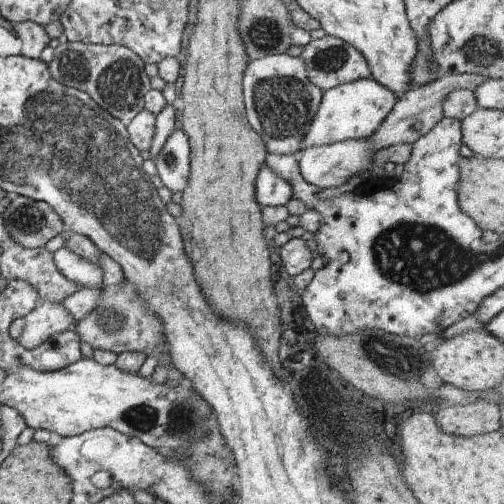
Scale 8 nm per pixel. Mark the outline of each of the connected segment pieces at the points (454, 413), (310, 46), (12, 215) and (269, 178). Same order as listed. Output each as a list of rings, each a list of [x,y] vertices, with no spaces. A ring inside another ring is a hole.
[[[486,400],[446,407],[435,417],[442,432],[464,438],[501,429],[499,405]]]
[[[325,35],[319,39],[312,39],[301,52],[301,57],[306,64],[306,72],[308,72],[310,82],[322,91],[372,77],[370,66],[360,51],[336,36]]]
[[[12,195],[12,200],[6,210],[2,212],[2,220],[6,226],[6,232],[14,238],[14,242],[18,242],[20,246],[26,249],[38,249],[48,244],[55,236],[60,235],[66,230],[62,218],[58,213],[46,202],[35,201],[20,195]]]
[[[264,165],[256,180],[256,200],[264,206],[284,206],[293,198],[292,184]]]

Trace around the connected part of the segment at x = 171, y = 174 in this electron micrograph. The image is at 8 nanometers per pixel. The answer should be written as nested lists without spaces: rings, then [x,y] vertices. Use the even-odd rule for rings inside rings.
[[[175,129],[168,137],[164,148],[156,156],[155,165],[162,184],[172,193],[182,192],[190,174],[190,148],[182,130]]]

